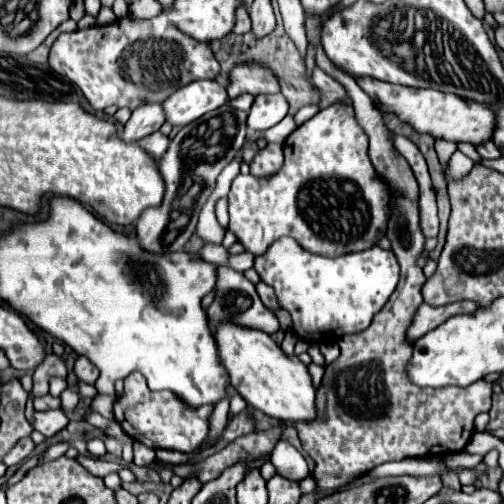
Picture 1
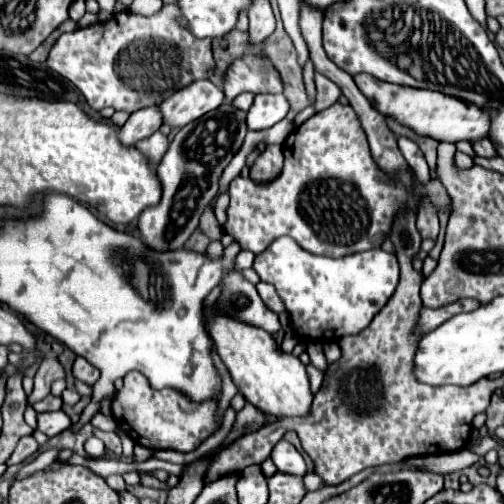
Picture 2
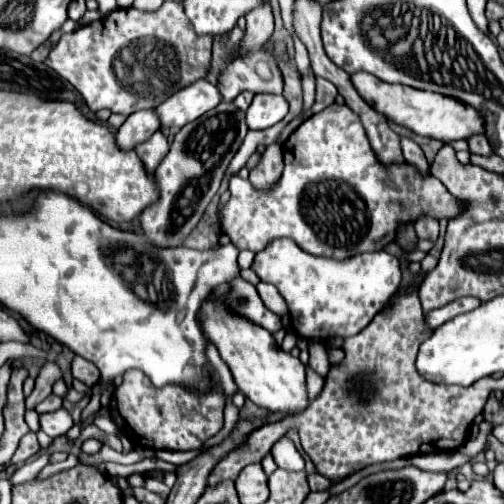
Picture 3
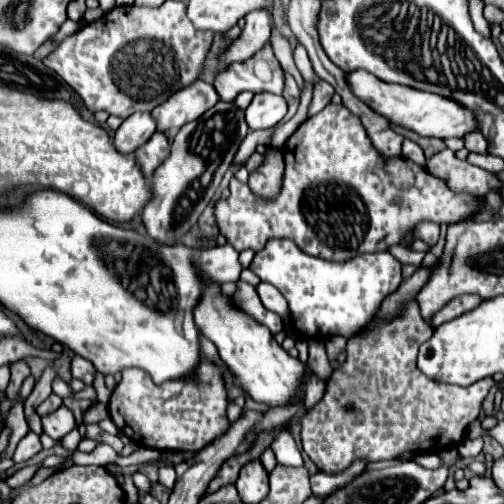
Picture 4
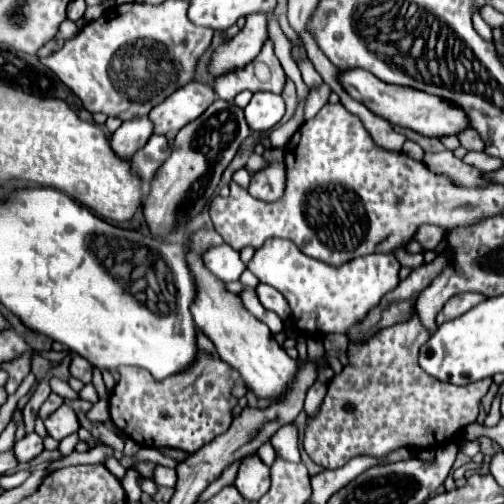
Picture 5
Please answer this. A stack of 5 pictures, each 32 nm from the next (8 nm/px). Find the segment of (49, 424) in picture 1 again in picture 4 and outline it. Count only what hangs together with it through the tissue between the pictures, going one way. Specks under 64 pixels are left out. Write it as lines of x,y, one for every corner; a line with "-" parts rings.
60,406
56,412
42,418
42,426
48,436
52,436
54,440
62,440
68,432
76,428
76,420
72,410
68,410
66,406

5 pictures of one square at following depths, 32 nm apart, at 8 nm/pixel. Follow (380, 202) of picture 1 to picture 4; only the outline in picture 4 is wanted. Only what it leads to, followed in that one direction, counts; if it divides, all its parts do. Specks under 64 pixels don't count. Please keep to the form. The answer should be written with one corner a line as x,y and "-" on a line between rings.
328,104
316,116
308,118
286,142
282,148
286,172
282,192
274,200
258,198
250,192
248,184
230,180
230,196
226,200
218,200
214,206
214,218
220,234
234,246
238,252
244,248
252,248
258,252
264,248
270,238
290,238
296,246
312,254
316,258
344,262
360,254
376,252
378,244
386,236
394,236
392,244
400,244
404,232
414,232
420,222
436,222
436,224
456,224
460,220
468,220
480,212
480,204
488,204
492,210
500,208
500,192
488,192
484,200
476,200
476,196
468,196
464,192
452,192
444,180
432,176
420,164
408,158
384,158
372,146
362,122
342,104

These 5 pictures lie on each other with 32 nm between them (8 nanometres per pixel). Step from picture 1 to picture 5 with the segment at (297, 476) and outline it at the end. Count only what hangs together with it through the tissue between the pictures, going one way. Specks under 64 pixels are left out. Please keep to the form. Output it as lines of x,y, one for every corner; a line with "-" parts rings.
294,424
282,426
272,438
272,446
284,460
300,462
300,452
298,452
298,428

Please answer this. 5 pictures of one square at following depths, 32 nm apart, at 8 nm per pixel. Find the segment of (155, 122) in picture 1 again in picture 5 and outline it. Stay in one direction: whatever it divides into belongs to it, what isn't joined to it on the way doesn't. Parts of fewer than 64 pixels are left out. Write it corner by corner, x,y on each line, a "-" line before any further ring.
148,116
142,118
134,118
130,122
124,122
110,138
112,150
124,158
130,160
152,136
152,122
148,120

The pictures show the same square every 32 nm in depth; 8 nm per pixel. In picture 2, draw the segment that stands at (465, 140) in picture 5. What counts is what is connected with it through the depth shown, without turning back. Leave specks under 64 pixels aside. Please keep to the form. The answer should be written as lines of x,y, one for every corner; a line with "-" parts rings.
484,138
484,140
474,140
474,142
472,142
472,148
474,148
476,156
484,156
484,158
496,156
496,150
494,150
494,146
492,146
492,142
490,142
488,138

